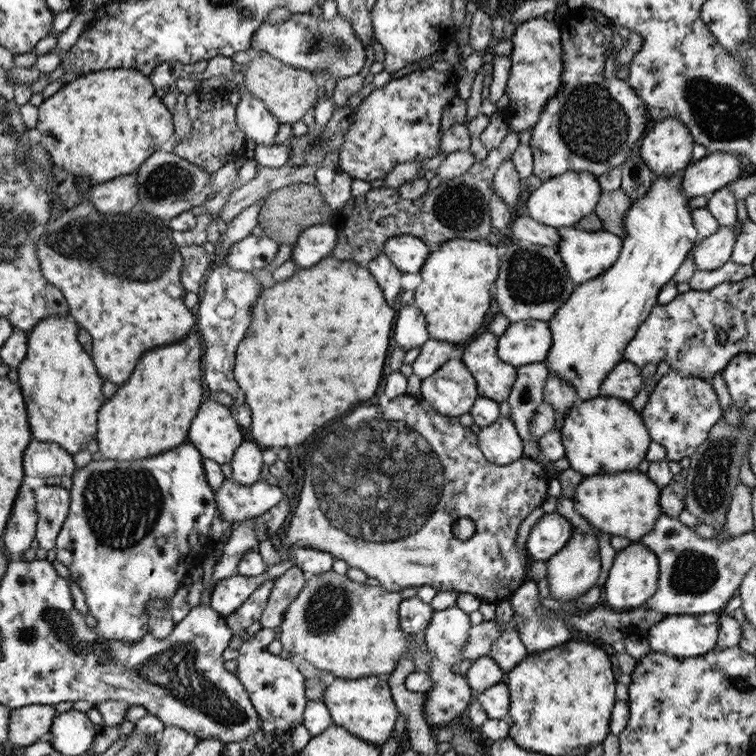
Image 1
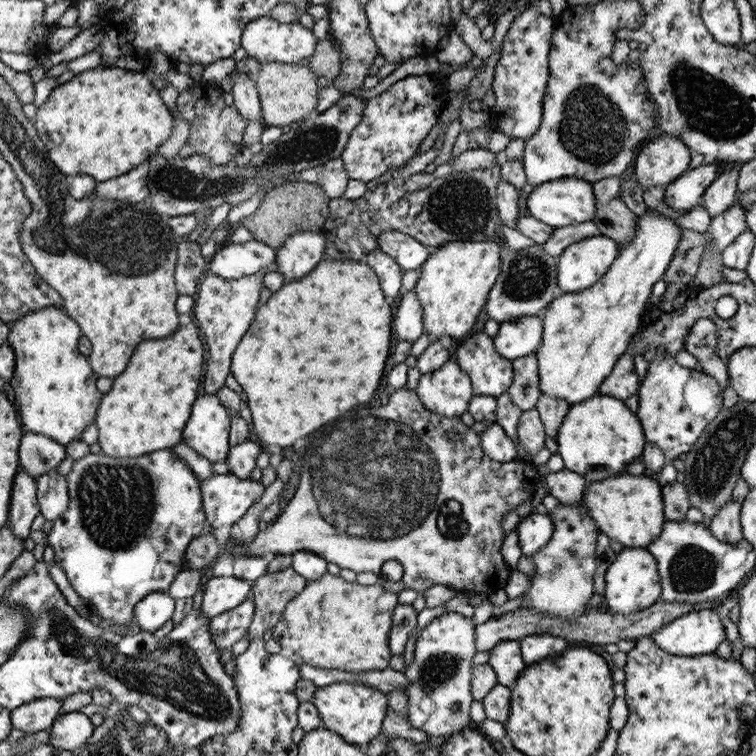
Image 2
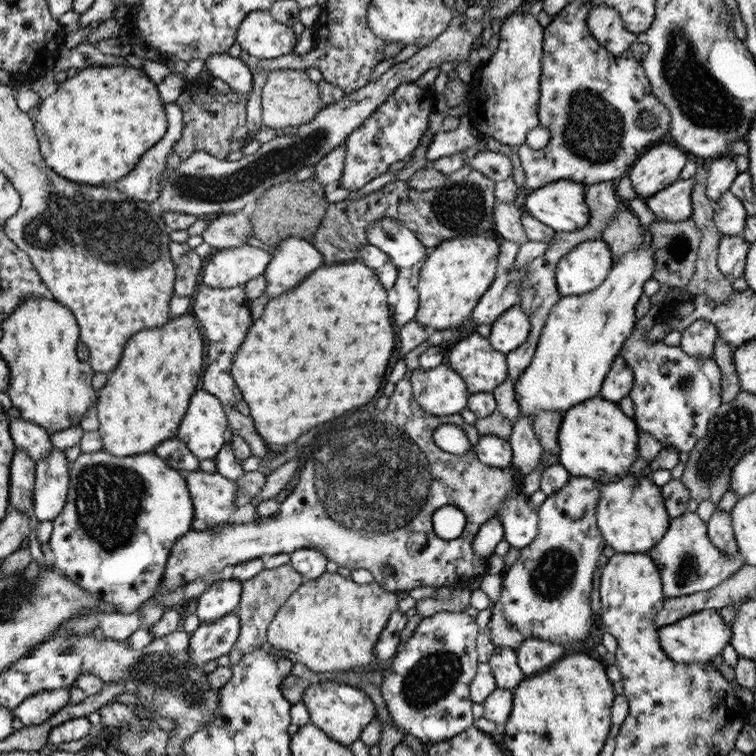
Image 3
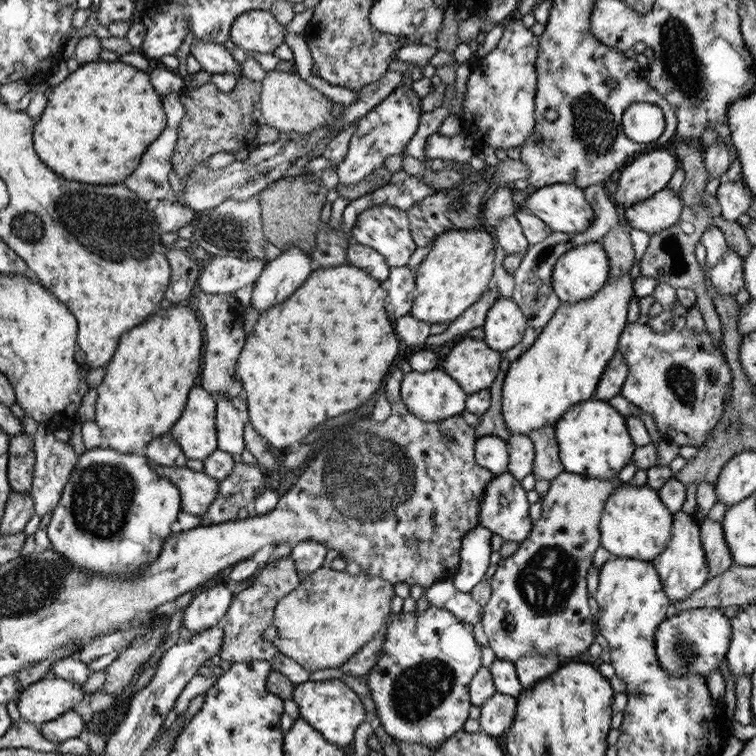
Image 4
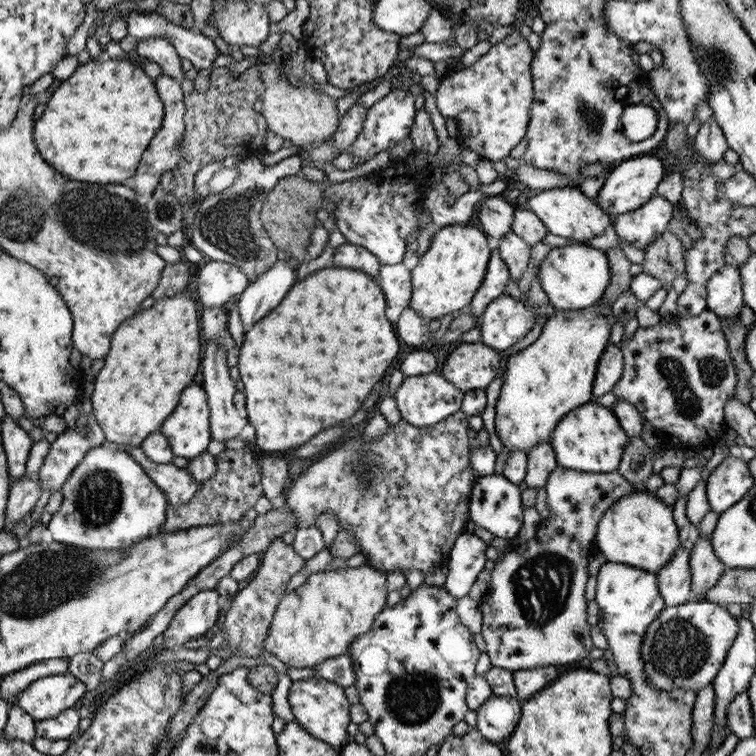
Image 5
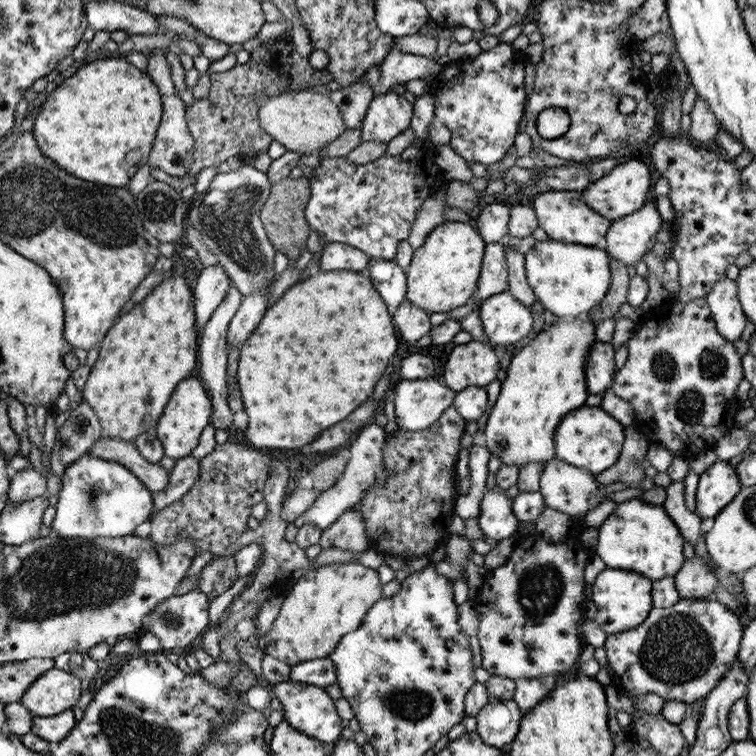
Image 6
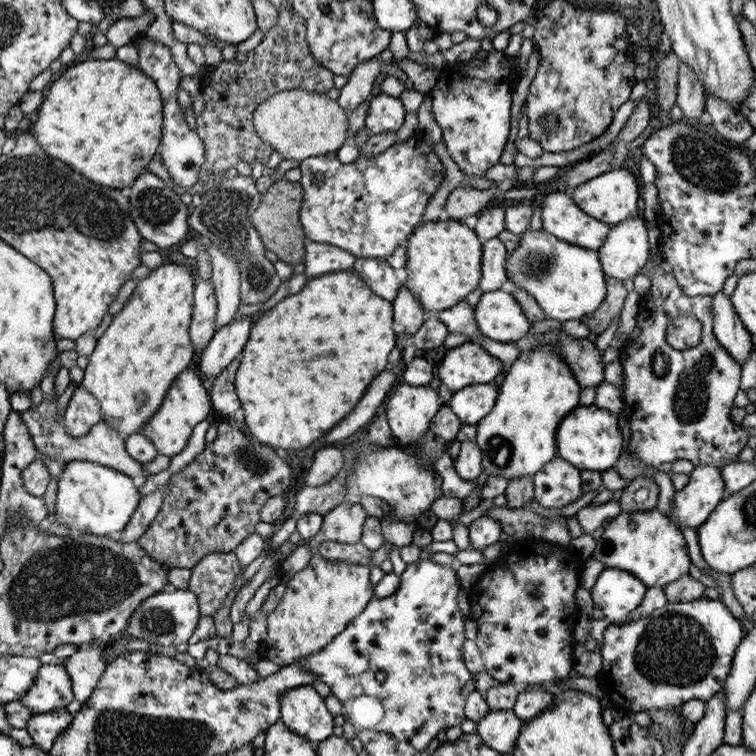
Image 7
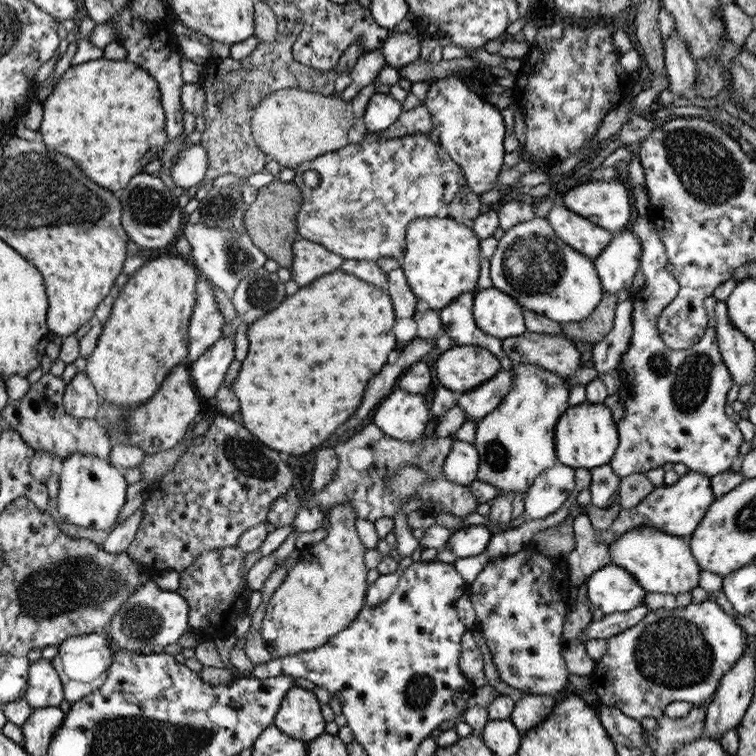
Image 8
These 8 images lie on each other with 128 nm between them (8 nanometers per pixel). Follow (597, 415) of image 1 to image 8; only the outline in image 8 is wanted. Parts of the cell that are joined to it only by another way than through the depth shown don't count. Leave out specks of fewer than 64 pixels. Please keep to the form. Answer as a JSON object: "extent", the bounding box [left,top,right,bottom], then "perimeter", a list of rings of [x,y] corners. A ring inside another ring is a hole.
{"extent":[554,403,619,468],"perimeter":[[[600,403],[569,406],[558,419],[554,431],[557,460],[570,468],[596,468],[609,464],[619,445],[617,422],[610,409]]]}

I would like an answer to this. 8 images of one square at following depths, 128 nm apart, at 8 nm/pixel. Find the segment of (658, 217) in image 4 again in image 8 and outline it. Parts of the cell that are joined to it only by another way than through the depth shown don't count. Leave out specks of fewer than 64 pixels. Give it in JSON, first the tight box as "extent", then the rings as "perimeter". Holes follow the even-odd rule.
{"extent":[594,228,640,293],"perimeter":[[[630,228],[614,233],[610,244],[594,260],[596,272],[601,280],[603,291],[618,293],[630,287],[634,274],[640,267],[639,238]]]}

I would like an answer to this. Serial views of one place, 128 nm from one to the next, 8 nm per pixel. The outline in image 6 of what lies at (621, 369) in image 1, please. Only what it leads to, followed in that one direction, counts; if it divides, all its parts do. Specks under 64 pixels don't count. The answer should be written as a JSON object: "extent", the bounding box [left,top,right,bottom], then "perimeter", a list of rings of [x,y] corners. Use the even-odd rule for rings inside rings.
{"extent":[585,343,615,395],"perimeter":[[[592,343],[585,358],[585,377],[590,395],[604,393],[613,383],[615,348],[611,343]]]}

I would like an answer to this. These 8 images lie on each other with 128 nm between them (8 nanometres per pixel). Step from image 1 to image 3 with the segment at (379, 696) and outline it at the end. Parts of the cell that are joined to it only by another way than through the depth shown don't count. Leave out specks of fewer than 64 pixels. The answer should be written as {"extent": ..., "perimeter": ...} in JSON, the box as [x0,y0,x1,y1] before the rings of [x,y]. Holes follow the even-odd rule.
{"extent":[301,680,377,746],"perimeter":[[[340,680],[312,682],[306,690],[303,690],[301,701],[308,709],[310,723],[326,732],[334,742],[346,746],[360,739],[366,726],[377,719],[377,712],[370,697],[362,689]]]}

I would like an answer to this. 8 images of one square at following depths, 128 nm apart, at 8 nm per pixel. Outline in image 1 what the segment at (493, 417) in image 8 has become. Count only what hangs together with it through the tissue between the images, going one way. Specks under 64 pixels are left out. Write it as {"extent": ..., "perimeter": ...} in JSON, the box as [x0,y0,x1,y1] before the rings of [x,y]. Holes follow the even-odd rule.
{"extent":[547,172,698,401],"perimeter":[[[683,172],[670,177],[654,179],[650,190],[634,203],[625,216],[627,235],[623,239],[623,246],[616,260],[608,270],[600,276],[577,285],[564,304],[561,304],[548,321],[552,333],[552,348],[548,351],[547,369],[551,376],[559,376],[562,380],[572,384],[578,393],[580,401],[599,397],[600,386],[606,375],[622,360],[627,344],[634,338],[640,325],[650,314],[657,303],[658,293],[662,286],[672,281],[680,265],[688,258],[692,246],[698,239],[698,233],[691,219],[688,202],[692,199],[682,191]]]}

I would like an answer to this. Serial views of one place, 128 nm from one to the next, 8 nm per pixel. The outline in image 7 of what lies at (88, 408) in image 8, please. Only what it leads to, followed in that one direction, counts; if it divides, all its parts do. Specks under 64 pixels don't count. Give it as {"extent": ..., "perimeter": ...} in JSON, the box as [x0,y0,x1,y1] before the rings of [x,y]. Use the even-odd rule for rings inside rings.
{"extent":[63,384,101,437],"perimeter":[[[81,384],[66,406],[63,423],[66,432],[73,437],[84,436],[91,426],[101,421],[99,402]]]}

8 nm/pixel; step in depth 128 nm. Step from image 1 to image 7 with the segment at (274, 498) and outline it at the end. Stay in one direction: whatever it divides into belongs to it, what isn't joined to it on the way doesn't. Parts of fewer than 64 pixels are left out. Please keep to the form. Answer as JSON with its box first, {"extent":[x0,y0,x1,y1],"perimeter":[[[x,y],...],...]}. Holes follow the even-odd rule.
{"extent":[19,395,151,487],"perimeter":[[[56,395],[51,398],[43,397],[37,405],[33,404],[28,410],[19,412],[21,419],[29,427],[39,454],[43,454],[43,456],[47,456],[47,458],[52,460],[63,461],[65,464],[68,461],[87,460],[109,465],[114,469],[125,472],[128,476],[134,477],[134,480],[139,480],[137,482],[139,487],[143,486],[148,477],[151,476],[148,472],[144,471],[142,462],[134,460],[126,452],[126,447],[124,446],[125,439],[120,437],[118,430],[113,429],[109,424],[101,420],[98,424],[91,426],[84,436],[73,437],[66,432],[63,419],[61,421],[56,419],[58,412],[60,410],[58,409]]]}

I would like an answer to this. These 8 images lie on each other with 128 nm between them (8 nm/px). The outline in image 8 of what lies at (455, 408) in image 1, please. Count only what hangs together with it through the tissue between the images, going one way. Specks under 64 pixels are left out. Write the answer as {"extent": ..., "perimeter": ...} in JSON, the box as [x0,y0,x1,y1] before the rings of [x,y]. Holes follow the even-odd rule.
{"extent":[370,389,431,442],"perimeter":[[[399,389],[372,412],[370,421],[392,438],[414,442],[426,437],[425,428],[431,420],[425,394]]]}

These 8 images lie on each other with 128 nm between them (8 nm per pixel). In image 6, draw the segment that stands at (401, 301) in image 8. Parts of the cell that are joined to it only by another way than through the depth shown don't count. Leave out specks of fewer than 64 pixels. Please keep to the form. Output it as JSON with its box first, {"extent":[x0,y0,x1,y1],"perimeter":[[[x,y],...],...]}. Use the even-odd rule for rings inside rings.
{"extent":[394,299,431,344],"perimeter":[[[404,299],[394,314],[394,326],[398,328],[400,336],[415,344],[422,336],[429,334],[431,320],[429,314],[422,308],[414,306],[408,299]]]}

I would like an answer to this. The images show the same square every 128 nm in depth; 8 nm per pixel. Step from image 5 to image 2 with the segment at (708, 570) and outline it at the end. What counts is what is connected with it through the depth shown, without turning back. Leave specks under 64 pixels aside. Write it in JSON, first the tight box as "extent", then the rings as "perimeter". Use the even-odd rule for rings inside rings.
{"extent":[709,500,743,544],"perimeter":[[[742,500],[728,501],[710,520],[709,529],[719,541],[737,544],[743,539],[740,522]]]}

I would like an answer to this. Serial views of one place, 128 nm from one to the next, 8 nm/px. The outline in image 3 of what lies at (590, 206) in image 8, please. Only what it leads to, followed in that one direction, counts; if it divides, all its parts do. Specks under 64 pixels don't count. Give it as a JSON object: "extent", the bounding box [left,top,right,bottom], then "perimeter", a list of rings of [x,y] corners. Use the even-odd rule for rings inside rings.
{"extent":[626,143,690,198],"perimeter":[[[659,143],[644,152],[626,176],[632,181],[636,194],[648,198],[679,180],[690,157],[684,150]]]}

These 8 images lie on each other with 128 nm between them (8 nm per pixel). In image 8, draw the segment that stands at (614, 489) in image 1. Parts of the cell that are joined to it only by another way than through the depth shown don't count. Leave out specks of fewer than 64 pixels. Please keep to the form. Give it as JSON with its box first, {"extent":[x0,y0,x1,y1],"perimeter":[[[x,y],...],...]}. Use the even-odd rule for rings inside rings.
{"extent":[606,524,701,594],"perimeter":[[[641,524],[606,546],[611,562],[625,568],[647,592],[680,594],[699,586],[701,568],[682,537]]]}

